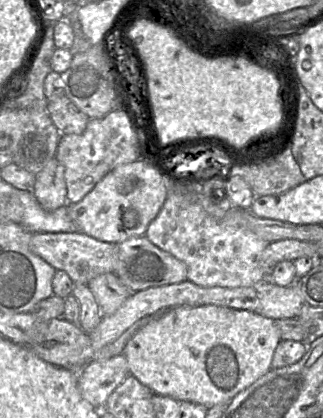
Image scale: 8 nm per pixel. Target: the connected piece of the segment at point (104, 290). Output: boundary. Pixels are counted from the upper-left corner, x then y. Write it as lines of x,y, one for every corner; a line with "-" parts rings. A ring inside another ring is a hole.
114,273
100,274
87,284
103,316
108,316
124,303
132,292

